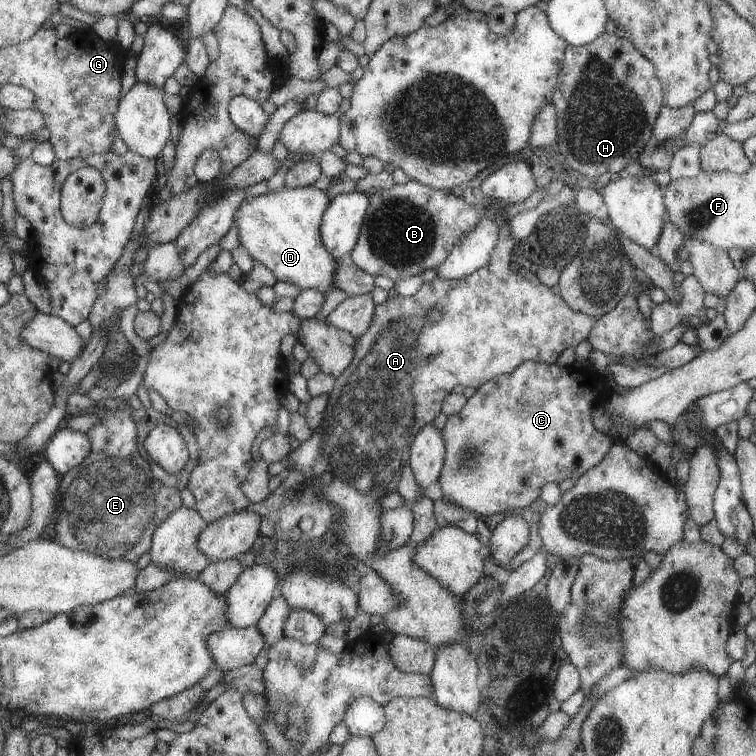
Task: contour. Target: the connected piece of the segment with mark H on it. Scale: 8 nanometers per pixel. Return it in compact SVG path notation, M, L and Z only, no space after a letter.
M607 33L585 46L567 46L551 102L558 122L555 140L566 160L564 166L586 176L622 171L632 160L637 160L648 141L652 140L655 124L666 105L652 62L630 40Z

